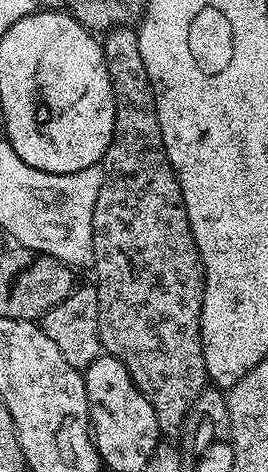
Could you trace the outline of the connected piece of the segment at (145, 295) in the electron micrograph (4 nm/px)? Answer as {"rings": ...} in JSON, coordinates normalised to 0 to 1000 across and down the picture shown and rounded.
{"rings":[[[485,55],[414,59],[377,78],[373,91],[425,193],[425,282],[381,333],[373,354],[388,386],[343,453],[354,540],[343,574],[366,583],[373,725],[384,748],[429,754],[478,784],[522,835],[552,843],[552,860],[567,860],[582,877],[593,917],[619,922],[623,915],[634,922],[623,926],[649,928],[675,917],[716,852],[731,852],[776,814],[754,739],[769,574],[731,504],[716,504],[716,479],[672,411],[672,386],[612,318],[582,208],[552,148],[537,148],[537,123],[522,123],[511,66]]]}

